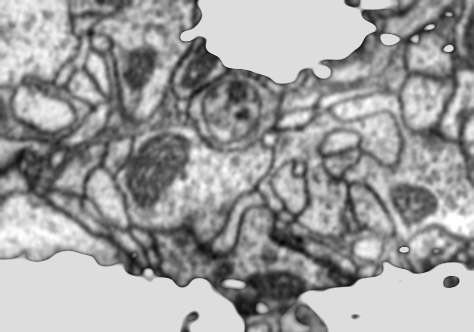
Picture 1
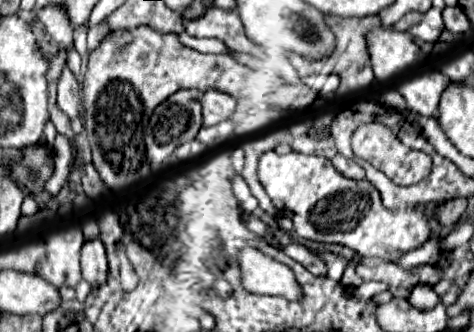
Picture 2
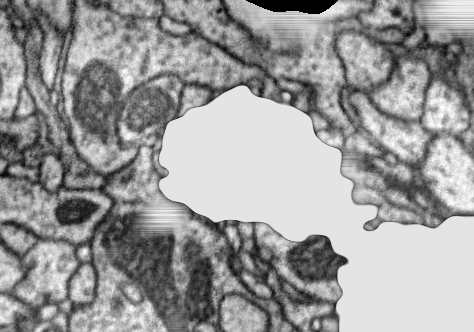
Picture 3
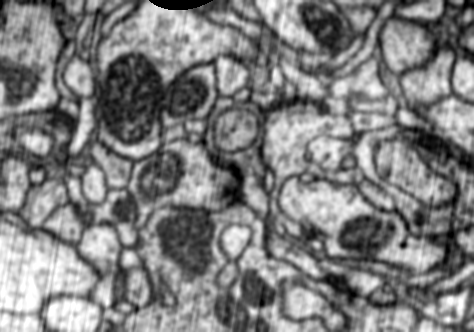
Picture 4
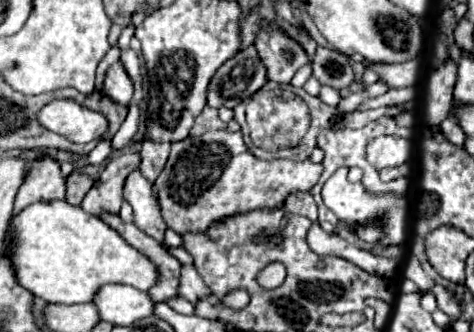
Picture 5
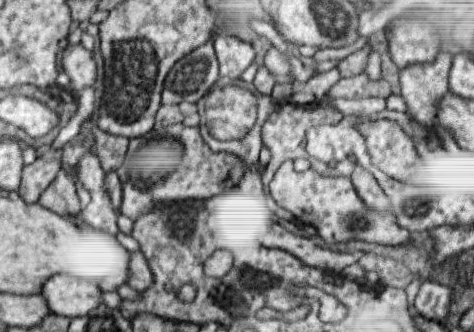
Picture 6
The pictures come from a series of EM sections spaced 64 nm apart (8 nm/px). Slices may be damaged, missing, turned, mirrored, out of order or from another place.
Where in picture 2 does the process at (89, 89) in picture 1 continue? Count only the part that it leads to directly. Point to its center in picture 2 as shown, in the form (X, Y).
(69, 96)

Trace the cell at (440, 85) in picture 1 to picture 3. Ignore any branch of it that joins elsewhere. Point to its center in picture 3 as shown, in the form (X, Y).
(402, 97)

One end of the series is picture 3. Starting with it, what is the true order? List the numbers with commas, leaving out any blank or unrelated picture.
3, 2, 4, 6, 5, 1

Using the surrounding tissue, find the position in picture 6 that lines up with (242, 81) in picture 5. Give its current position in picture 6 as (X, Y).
(200, 74)

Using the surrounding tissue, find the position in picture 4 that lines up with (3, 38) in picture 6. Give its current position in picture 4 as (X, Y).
(4, 61)

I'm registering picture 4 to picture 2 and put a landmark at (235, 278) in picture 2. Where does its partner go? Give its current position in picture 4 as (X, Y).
(268, 308)

